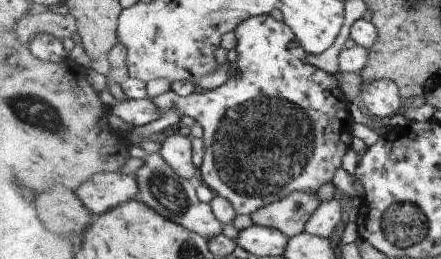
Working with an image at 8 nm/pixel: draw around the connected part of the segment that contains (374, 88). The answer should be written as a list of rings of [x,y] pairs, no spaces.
[[[379,78],[367,84],[365,90],[362,90],[361,103],[374,117],[381,120],[387,120],[406,106],[398,84],[387,78]]]

